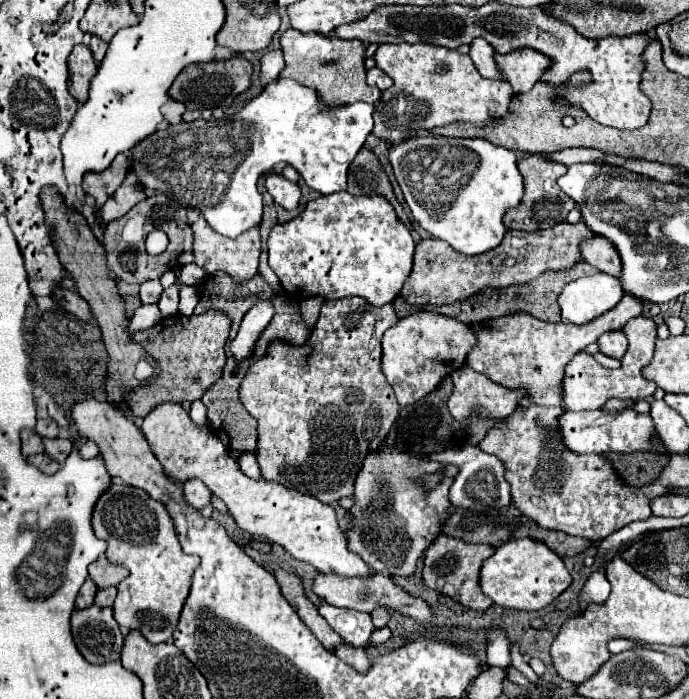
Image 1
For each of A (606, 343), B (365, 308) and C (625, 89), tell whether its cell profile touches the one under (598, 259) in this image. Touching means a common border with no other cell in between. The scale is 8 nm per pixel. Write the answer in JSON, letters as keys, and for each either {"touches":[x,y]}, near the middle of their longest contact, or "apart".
{"A":"apart","B":"apart","C":"apart"}

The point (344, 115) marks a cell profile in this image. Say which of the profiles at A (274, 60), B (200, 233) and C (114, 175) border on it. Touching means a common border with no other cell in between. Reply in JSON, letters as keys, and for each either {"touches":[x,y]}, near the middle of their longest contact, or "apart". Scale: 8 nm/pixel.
{"A":{"touches":[271,81]},"B":{"touches":[224,234]},"C":{"touches":[128,166]}}

